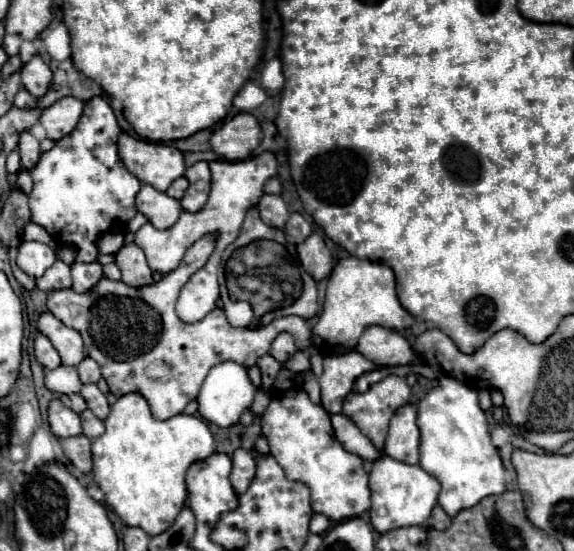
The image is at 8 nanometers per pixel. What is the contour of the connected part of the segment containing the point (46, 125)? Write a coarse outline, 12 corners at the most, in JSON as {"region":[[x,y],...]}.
{"region":[[63,97],[43,109],[47,139],[59,141],[75,129],[85,103]]}

